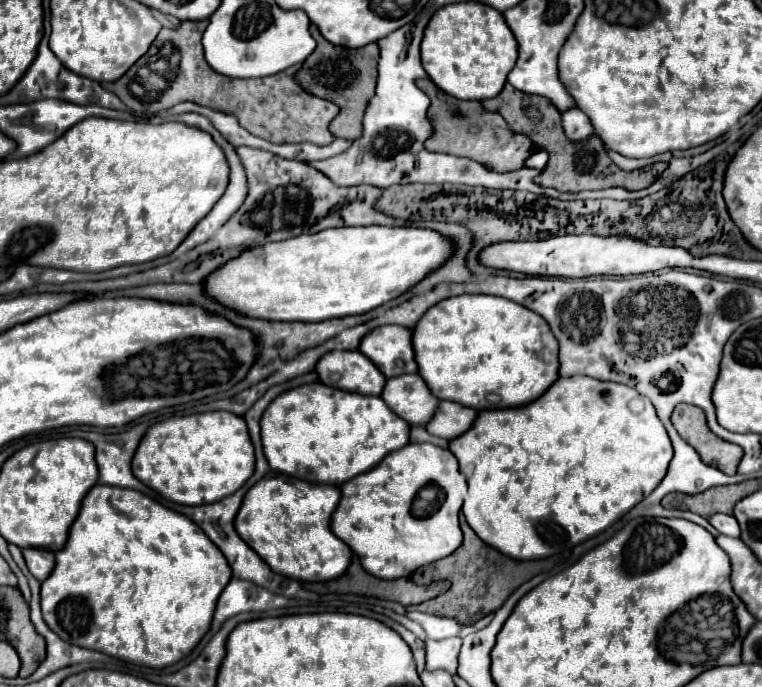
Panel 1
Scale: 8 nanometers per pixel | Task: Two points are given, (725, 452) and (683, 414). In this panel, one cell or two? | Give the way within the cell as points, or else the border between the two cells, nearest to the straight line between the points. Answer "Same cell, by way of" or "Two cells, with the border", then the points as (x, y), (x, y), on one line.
Same cell, by way of (701, 434)

